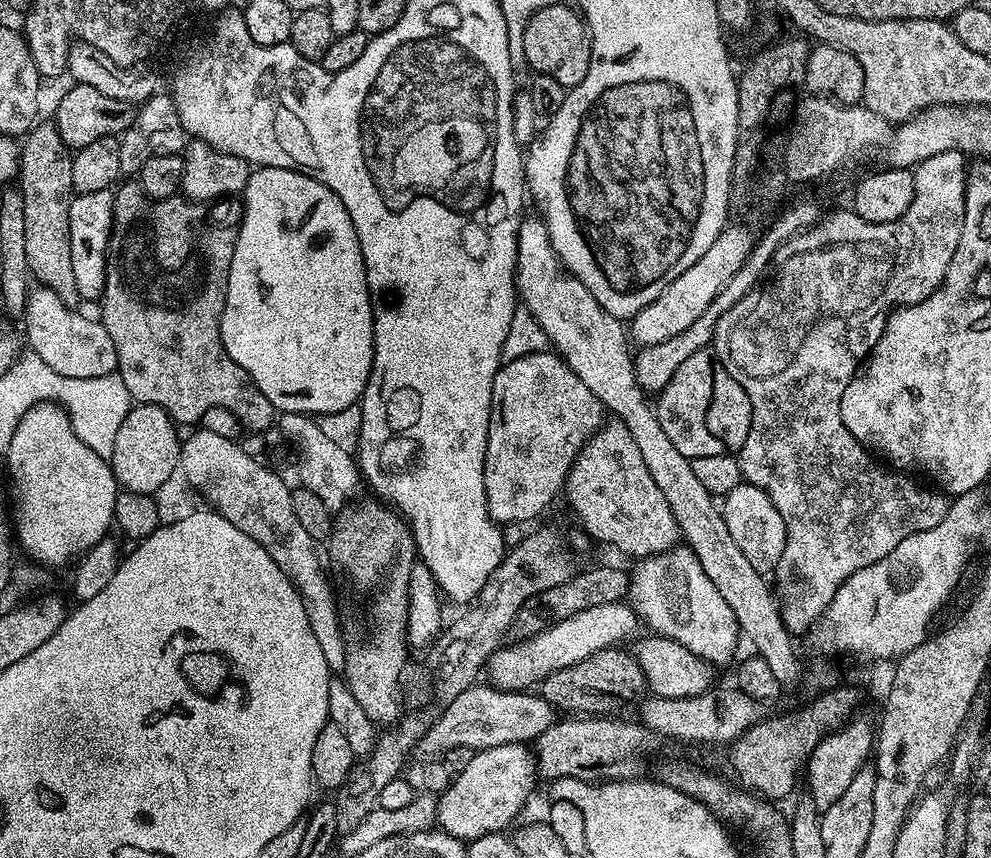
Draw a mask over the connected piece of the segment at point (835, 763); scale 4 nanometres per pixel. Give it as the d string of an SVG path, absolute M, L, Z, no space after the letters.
M849 719L840 725L835 732L830 732L820 738L820 742L806 761L806 778L808 774L807 795L812 805L818 810L834 806L847 787L854 780L861 768L869 763L874 752L874 724L868 720Z

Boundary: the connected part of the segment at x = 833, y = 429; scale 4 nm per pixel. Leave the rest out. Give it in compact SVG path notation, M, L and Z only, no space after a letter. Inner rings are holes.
M958 149L944 150L916 165L912 172L914 198L906 214L894 222L866 222L857 212L846 210L844 226L850 228L844 230L854 230L856 238L868 240L860 246L850 240L838 240L838 284L768 282L734 302L734 306L730 306L730 310L726 310L716 323L711 347L722 366L726 366L730 378L746 390L752 407L750 434L746 434L746 442L738 453L741 477L762 489L786 522L786 550L782 550L782 558L776 561L774 571L784 607L784 625L793 634L807 633L815 625L828 609L843 580L849 580L858 570L886 558L902 538L910 538L910 534L938 526L948 513L950 500L945 493L939 490L927 492L922 485L903 476L900 473L903 471L885 466L856 441L850 430L846 430L840 399L861 364L856 361L856 352L850 354L850 350L832 348L832 344L814 336L822 332L806 332L806 314L812 322L812 318L836 318L836 312L852 312L840 308L842 298L838 298L836 306L832 302L836 302L840 292L858 292L858 284L890 284L888 294L890 298L896 298L896 302L890 304L890 300L886 302L882 298L874 300L878 308L886 308L888 316L906 304L917 304L926 299L944 281L950 258L954 258L954 250L962 234L969 167L965 153Z

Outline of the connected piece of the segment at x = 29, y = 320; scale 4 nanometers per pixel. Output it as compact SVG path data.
M43 286L33 287L29 291L28 305L22 323L26 326L24 338L27 347L50 370L58 370L66 378L102 378L117 371L118 354L114 350L114 341L106 334L99 319L83 316L75 312L75 307L65 304L54 294L54 290Z

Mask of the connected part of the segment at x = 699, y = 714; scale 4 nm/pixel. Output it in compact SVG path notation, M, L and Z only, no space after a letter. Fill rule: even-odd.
M709 690L690 698L662 698L652 694L641 699L639 704L639 723L649 732L658 736L674 736L678 740L694 740L698 744L727 745L766 716L765 705L761 701L750 698L739 690L724 692L721 696L716 690Z

